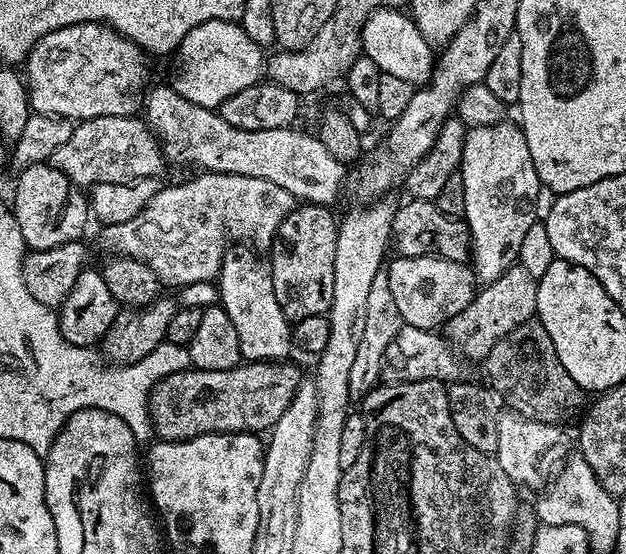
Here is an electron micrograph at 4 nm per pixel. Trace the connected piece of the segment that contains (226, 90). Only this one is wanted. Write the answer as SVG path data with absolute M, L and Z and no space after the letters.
M212 19L201 22L187 33L173 53L169 85L181 97L207 109L217 109L227 97L260 82L265 53L234 20Z

